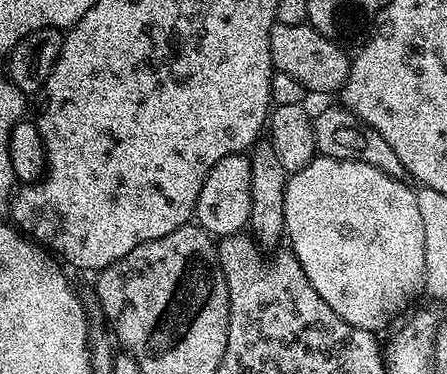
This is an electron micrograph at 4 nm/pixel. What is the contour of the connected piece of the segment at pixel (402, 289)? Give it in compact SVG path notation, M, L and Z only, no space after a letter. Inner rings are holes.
M317 156L306 168L291 175L286 184L287 245L298 264L302 264L302 272L306 272L306 280L310 280L314 292L346 324L354 324L354 328L387 331L393 325L391 322L425 289L425 233L418 212L417 191L406 183L365 162Z

